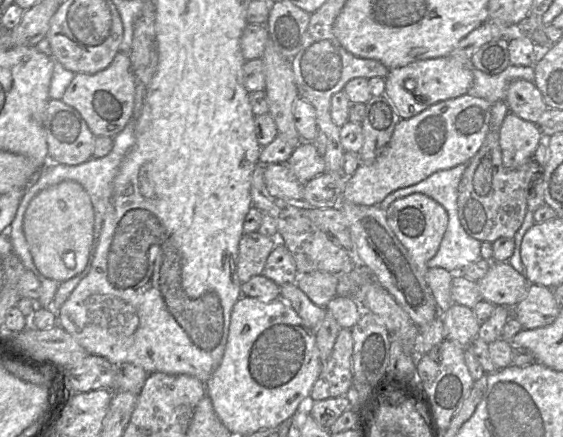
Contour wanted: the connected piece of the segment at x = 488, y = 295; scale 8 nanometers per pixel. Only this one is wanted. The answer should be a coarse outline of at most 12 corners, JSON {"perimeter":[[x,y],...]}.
{"perimeter":[[492,262],[477,285],[484,301],[514,308],[530,283]]}

